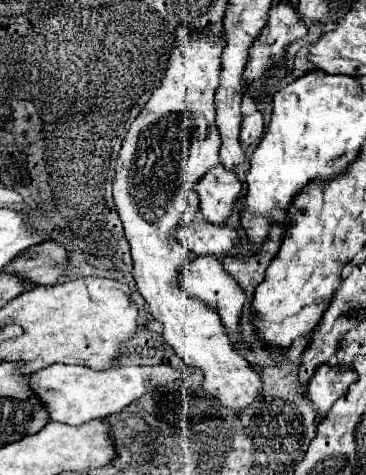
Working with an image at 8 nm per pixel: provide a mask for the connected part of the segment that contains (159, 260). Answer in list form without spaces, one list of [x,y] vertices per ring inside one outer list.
[[[222,35],[178,37],[176,49],[170,57],[170,63],[160,87],[154,91],[146,107],[140,111],[140,115],[134,119],[132,127],[128,129],[128,135],[118,155],[112,189],[114,189],[114,205],[118,209],[126,239],[134,253],[132,277],[138,285],[140,295],[146,299],[152,317],[164,325],[162,335],[166,343],[176,349],[176,353],[182,357],[186,365],[200,367],[204,371],[204,389],[210,395],[214,395],[224,407],[232,411],[242,411],[260,399],[262,377],[246,359],[242,359],[232,349],[232,343],[224,333],[218,313],[208,305],[204,305],[202,301],[186,295],[186,291],[182,291],[178,271],[188,261],[188,249],[182,247],[182,243],[178,243],[178,237],[174,235],[174,231],[178,231],[178,227],[184,225],[186,221],[192,221],[194,213],[198,211],[200,203],[198,203],[198,193],[194,191],[198,177],[210,171],[210,167],[218,165],[220,137],[214,125],[214,117],[216,117],[214,91],[218,87],[222,47],[224,47]]]

